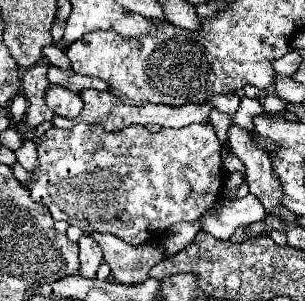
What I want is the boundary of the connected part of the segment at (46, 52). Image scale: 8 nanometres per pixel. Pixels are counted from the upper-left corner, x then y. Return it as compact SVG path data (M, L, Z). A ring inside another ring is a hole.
M56 44L44 46L44 48L42 48L42 56L44 56L50 64L54 64L54 66L58 66L58 68L68 68L68 66L70 66L68 56L66 56Z

